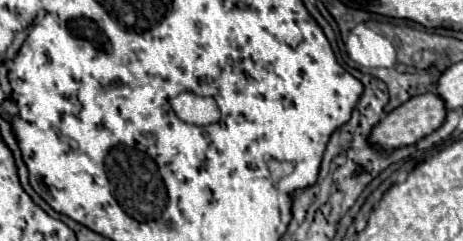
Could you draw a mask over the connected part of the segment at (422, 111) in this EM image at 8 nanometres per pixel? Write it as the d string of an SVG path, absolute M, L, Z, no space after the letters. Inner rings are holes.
M425 93L425 95L411 97L407 103L399 105L395 111L391 111L385 119L379 121L379 125L371 131L369 141L383 149L397 149L397 147L413 145L421 141L423 137L427 137L429 133L437 131L445 123L445 115L447 115L445 101L437 93Z

